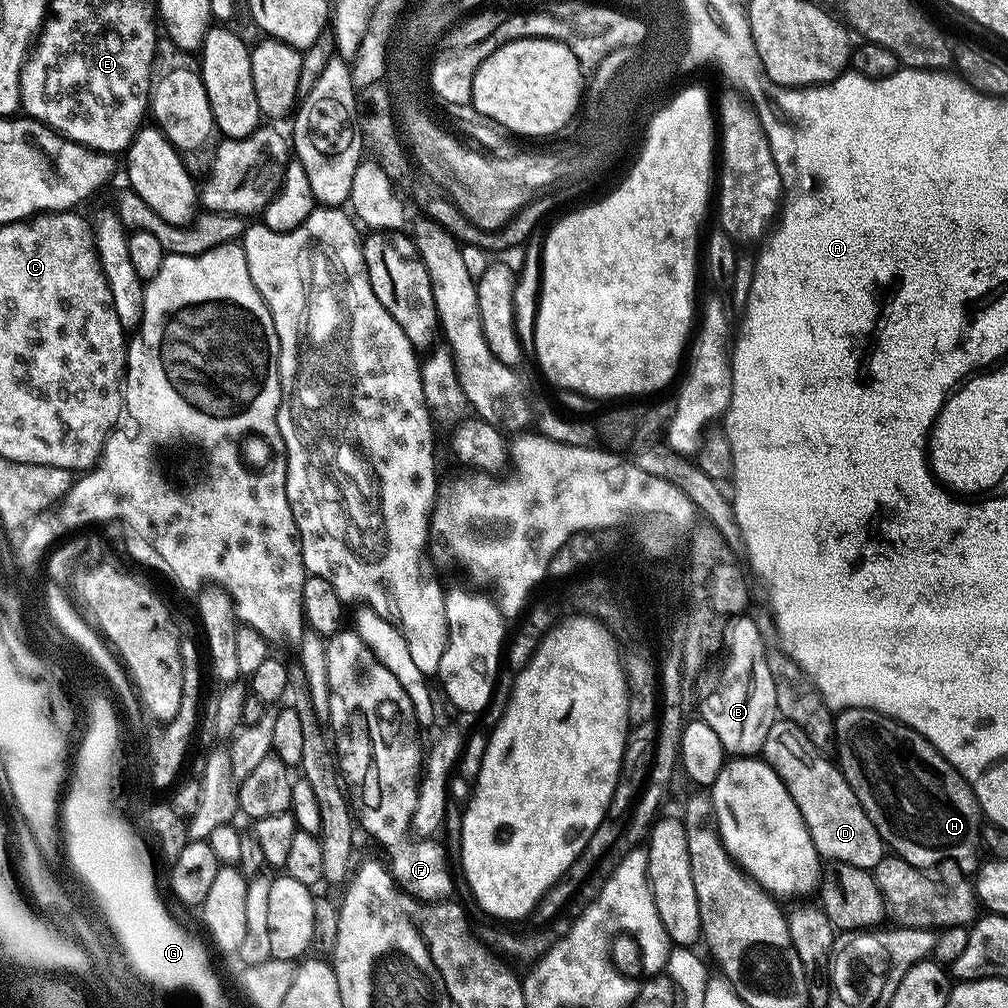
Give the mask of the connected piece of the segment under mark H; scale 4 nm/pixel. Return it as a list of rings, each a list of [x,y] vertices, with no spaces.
[[[845,708],[835,717],[835,749],[834,756],[838,761],[838,767],[842,775],[846,778],[846,782],[854,790],[854,794],[858,798],[858,802],[866,810],[866,814],[870,818],[870,822],[874,822],[874,826],[878,830],[878,834],[884,839],[885,845],[901,860],[910,862],[910,866],[915,868],[924,868],[924,856],[929,856],[932,862],[948,861],[958,865],[966,874],[972,874],[979,869],[982,863],[980,850],[982,851],[982,813],[980,804],[976,800],[976,795],[972,792],[971,785],[967,784],[962,778],[962,774],[958,774],[958,770],[954,770],[954,766],[950,766],[950,762],[946,762],[946,758],[942,758],[942,754],[938,754],[938,750],[926,738],[922,738],[922,734],[918,734],[910,726],[899,724],[891,716],[884,716],[880,712],[876,712],[873,708]]]

